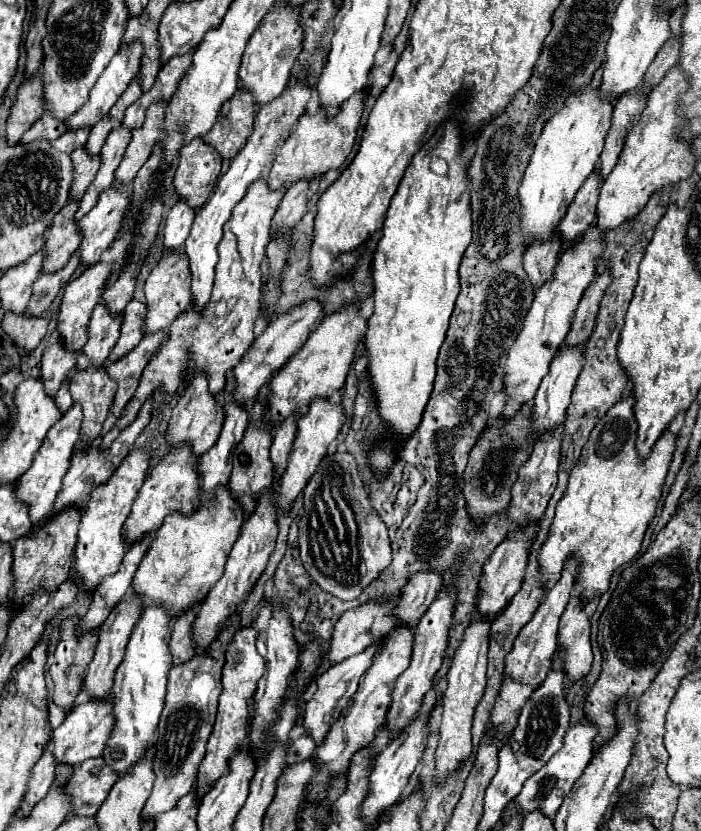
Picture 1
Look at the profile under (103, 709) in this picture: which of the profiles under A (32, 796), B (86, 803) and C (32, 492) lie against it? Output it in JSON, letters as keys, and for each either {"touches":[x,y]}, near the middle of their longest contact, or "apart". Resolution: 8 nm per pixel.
{"A":{"touches":[53,753]},"B":{"touches":[88,758]},"C":"apart"}

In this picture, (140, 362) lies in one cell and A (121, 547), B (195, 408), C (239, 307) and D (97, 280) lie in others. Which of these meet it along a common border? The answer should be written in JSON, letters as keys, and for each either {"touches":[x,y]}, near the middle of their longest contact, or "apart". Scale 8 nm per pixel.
{"A":"apart","B":"apart","C":{"touches":[142,372]},"D":"apart"}

